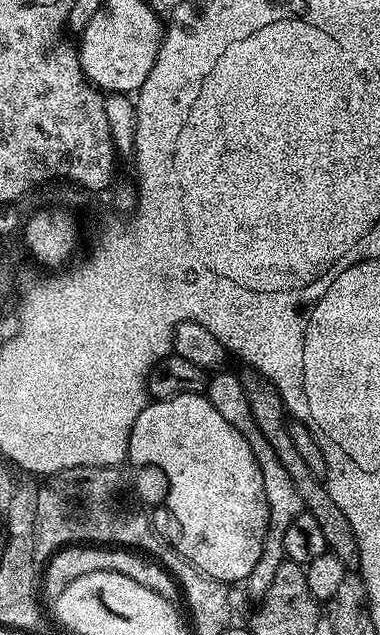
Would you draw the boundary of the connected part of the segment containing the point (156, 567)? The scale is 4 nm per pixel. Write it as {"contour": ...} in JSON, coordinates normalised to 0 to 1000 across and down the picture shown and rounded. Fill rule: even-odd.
{"contour":[[[213,854],[145,869],[124,883],[129,890],[126,926],[134,934],[161,934],[161,926],[182,912],[216,910],[216,904],[239,901],[308,901],[332,904],[332,910],[353,910],[363,923],[384,923],[384,929],[405,929],[426,942],[461,946],[468,939],[468,921],[429,888],[400,879],[382,879],[366,868],[324,860],[266,860],[239,854]]]}

